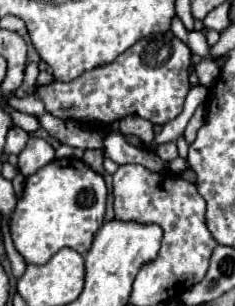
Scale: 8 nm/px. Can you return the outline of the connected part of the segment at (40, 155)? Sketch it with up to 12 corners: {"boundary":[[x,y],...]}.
{"boundary":[[29,138],[19,154],[25,178],[47,166],[55,150],[41,138]]}

